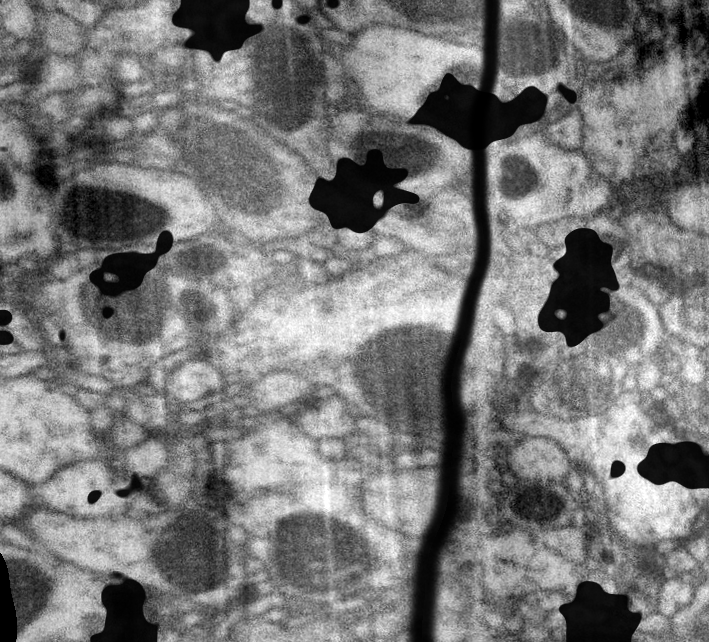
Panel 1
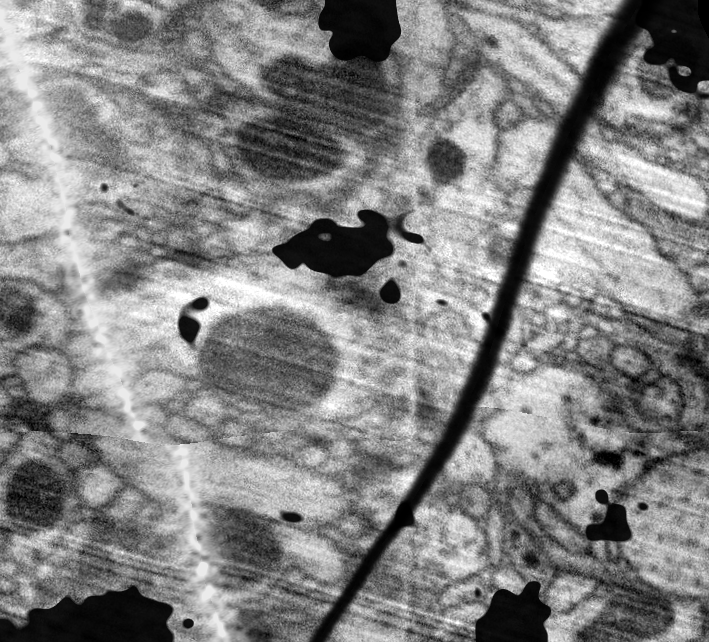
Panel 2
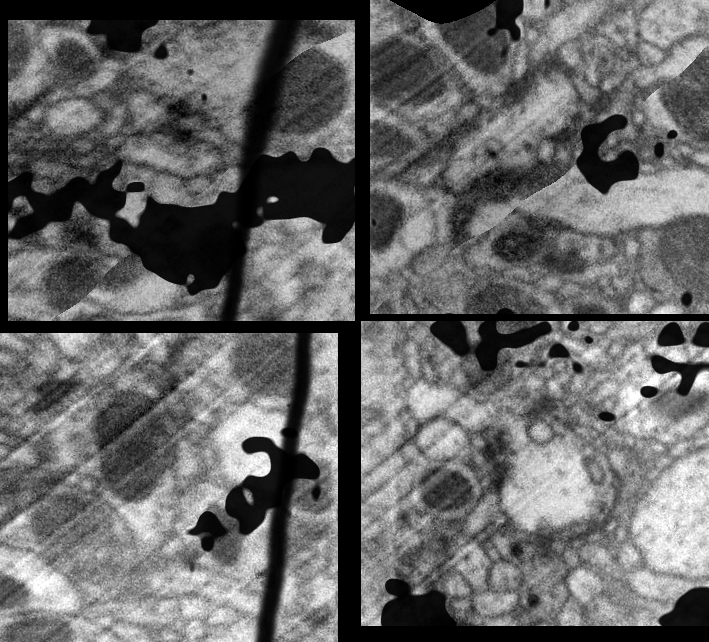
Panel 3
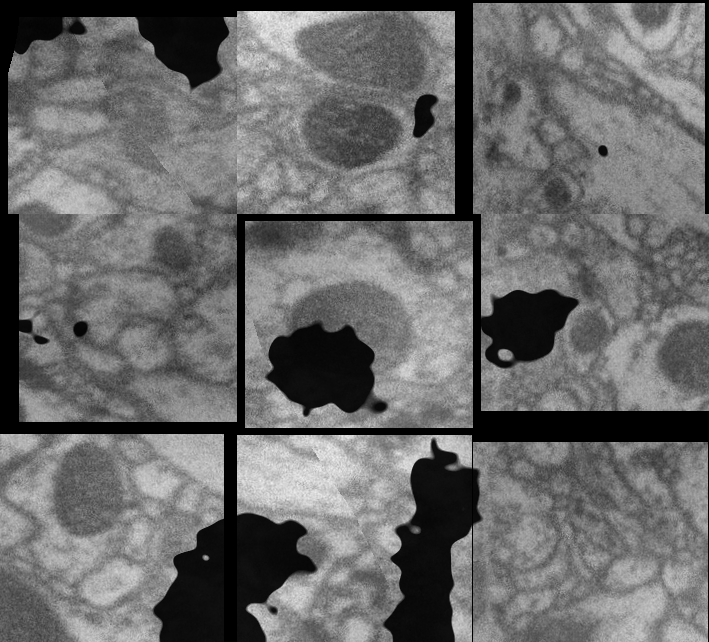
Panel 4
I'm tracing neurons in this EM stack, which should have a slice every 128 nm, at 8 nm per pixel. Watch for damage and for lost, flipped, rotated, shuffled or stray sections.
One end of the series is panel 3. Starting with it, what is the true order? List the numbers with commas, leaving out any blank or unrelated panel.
3, 1, 2, 4

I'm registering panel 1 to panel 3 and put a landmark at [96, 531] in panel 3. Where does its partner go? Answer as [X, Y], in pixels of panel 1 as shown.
[248, 161]

